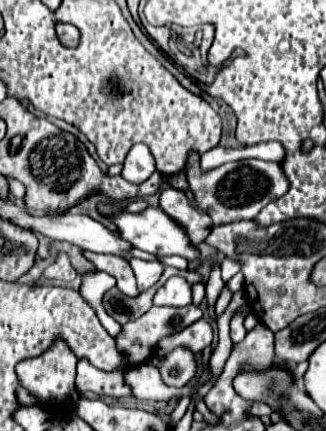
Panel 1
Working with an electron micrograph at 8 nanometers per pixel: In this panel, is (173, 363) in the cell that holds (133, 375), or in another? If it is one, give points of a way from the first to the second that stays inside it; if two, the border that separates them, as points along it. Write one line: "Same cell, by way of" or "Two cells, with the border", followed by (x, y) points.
Two cells, with the border (157, 367), (157, 369), (160, 371), (162, 380), (166, 384), (168, 384), (168, 386), (184, 387), (185, 385), (192, 384)

